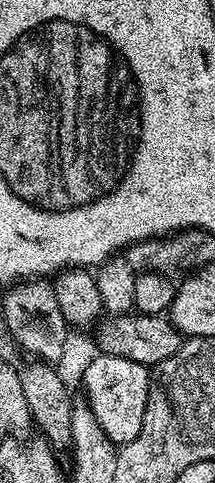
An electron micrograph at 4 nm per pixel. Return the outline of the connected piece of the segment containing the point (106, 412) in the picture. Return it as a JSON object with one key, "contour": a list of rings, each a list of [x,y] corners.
{"contour":[[[96,353],[93,356],[84,367],[84,391],[88,394],[88,407],[94,417],[98,417],[98,425],[106,429],[106,437],[110,437],[112,443],[123,445],[134,441],[142,429],[142,417],[146,417],[149,368],[117,355]]]}

